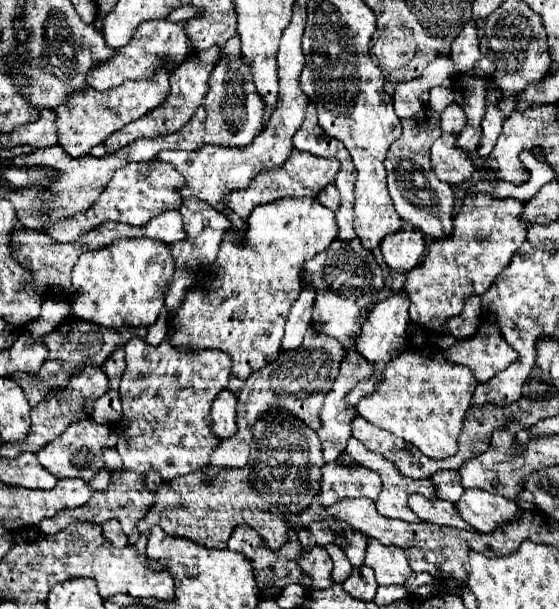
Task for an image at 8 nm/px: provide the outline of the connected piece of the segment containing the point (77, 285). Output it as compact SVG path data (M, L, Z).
M115 240L105 248L89 250L79 256L73 268L69 292L73 316L105 328L125 324L149 328L159 318L171 274L173 258L169 256L167 244L159 240Z

